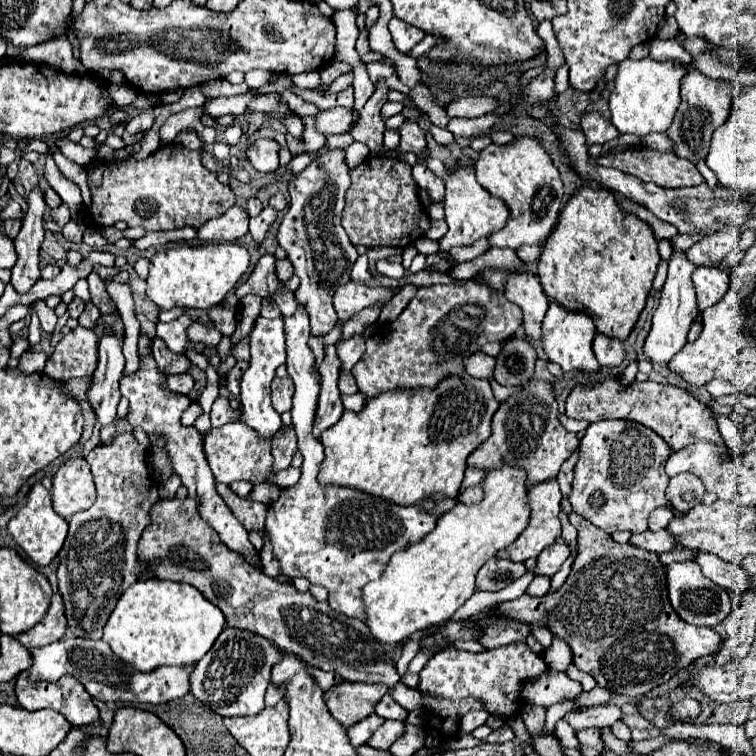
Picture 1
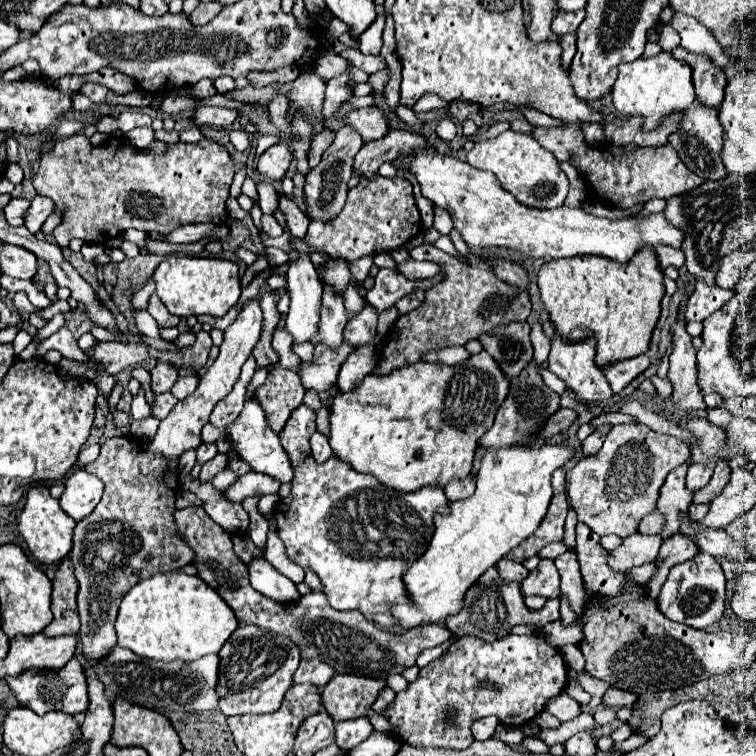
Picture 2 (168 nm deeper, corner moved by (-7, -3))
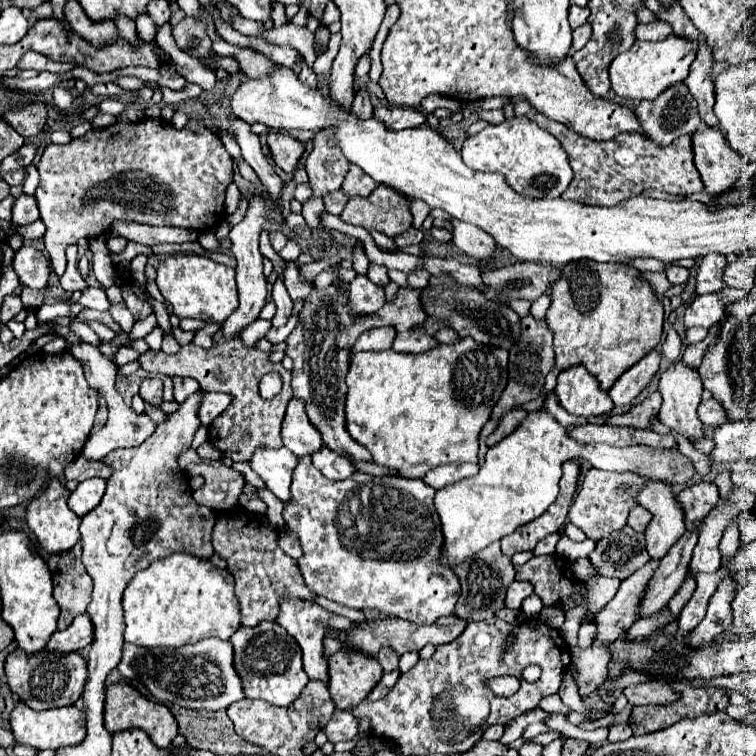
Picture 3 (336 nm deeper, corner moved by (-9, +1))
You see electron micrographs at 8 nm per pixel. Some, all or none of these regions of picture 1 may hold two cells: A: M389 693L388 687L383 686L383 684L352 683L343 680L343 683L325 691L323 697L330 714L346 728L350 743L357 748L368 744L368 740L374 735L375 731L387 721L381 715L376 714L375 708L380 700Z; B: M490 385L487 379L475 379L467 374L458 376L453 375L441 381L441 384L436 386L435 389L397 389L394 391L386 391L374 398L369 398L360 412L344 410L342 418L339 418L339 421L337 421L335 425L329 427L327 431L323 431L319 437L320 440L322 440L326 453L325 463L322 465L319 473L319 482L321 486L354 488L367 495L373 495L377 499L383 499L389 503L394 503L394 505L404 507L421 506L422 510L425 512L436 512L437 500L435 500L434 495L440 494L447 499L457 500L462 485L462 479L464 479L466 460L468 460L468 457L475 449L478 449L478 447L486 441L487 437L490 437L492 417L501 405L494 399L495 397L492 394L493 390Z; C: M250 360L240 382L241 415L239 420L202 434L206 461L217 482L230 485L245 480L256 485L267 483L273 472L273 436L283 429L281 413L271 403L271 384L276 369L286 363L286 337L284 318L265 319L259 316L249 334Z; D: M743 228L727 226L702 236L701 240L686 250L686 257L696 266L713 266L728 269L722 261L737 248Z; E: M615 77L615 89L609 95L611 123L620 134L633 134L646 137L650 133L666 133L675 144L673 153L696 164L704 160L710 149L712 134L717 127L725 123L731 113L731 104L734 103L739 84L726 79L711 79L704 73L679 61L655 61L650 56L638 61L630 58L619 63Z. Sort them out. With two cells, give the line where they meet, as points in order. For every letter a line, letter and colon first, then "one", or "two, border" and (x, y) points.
A: two, border (375, 712), (352, 724), (347, 730)
B: one
C: two, border (239, 420), (254, 429), (261, 437), (272, 436)
D: one
E: two, border (687, 66), (680, 80), (680, 101), (673, 121), (666, 131), (667, 133)

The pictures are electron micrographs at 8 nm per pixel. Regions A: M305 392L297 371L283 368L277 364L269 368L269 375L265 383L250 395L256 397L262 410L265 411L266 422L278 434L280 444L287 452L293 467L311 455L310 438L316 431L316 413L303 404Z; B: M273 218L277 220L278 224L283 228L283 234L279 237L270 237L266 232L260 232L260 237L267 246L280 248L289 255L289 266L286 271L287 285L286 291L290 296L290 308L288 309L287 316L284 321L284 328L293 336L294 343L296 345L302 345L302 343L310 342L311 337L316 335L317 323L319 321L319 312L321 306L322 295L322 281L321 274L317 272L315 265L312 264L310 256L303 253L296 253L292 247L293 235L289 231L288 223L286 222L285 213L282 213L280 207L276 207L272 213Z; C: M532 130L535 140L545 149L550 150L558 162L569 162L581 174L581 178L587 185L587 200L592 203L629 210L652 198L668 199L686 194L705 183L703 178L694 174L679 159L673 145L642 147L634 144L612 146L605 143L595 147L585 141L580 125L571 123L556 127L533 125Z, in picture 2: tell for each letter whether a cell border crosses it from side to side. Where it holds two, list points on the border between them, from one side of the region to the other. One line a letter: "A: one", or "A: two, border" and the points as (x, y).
A: two, border (302, 403), (288, 416), (278, 435)
B: one
C: one

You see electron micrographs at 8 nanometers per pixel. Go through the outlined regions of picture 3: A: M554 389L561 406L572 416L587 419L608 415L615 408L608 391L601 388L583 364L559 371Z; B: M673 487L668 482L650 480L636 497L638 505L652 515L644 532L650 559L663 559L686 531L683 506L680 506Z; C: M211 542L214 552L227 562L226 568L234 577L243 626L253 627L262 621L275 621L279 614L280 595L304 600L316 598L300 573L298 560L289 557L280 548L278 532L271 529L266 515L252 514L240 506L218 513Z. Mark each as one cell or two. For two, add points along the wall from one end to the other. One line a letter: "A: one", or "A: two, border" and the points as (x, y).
A: one
B: one
C: one

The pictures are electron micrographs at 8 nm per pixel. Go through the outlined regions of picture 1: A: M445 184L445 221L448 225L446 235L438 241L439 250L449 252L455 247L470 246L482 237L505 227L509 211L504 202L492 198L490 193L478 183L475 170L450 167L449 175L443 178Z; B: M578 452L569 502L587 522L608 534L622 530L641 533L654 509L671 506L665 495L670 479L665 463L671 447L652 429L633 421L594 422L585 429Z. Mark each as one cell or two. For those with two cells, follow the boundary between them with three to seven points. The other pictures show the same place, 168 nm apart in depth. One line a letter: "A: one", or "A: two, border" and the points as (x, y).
A: one
B: one

